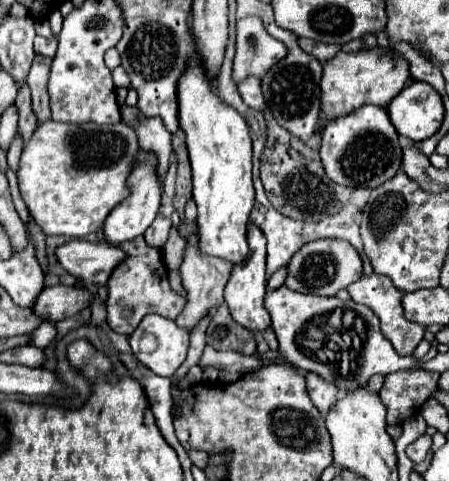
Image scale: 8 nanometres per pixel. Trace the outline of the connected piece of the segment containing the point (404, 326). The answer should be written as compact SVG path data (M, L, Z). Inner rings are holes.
M378 273L364 275L364 277L360 277L356 283L352 283L348 287L348 293L350 293L350 297L356 303L368 305L380 317L382 333L390 339L390 343L394 345L398 355L410 355L416 349L416 345L424 339L424 329L426 327L420 325L420 323L412 323L412 321L408 321L404 317L404 309L402 309L402 295L404 295L404 291L396 289L394 283L386 275L378 275Z

